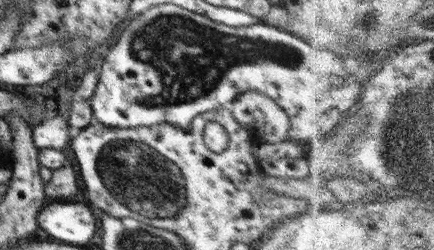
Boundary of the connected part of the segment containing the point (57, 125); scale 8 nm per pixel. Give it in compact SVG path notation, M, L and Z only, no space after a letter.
M55 116L44 120L33 127L33 143L38 150L42 148L52 148L58 151L70 144L70 132L68 131L68 121L66 116Z

